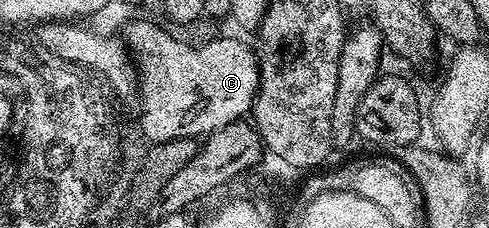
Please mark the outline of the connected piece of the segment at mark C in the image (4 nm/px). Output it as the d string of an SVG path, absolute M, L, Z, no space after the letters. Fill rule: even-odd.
M153 22L127 23L123 41L135 55L139 81L143 84L144 97L139 102L141 134L149 144L176 138L200 139L232 122L242 121L252 111L260 88L260 69L254 47L249 42L240 42L237 38L213 38L202 46L192 46L189 42L180 42L175 35L168 34Z

